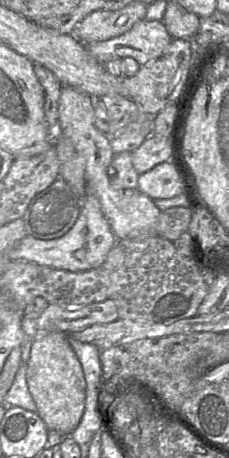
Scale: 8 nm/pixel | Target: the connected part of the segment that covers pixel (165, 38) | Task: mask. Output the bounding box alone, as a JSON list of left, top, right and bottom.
[84,19,172,66]

